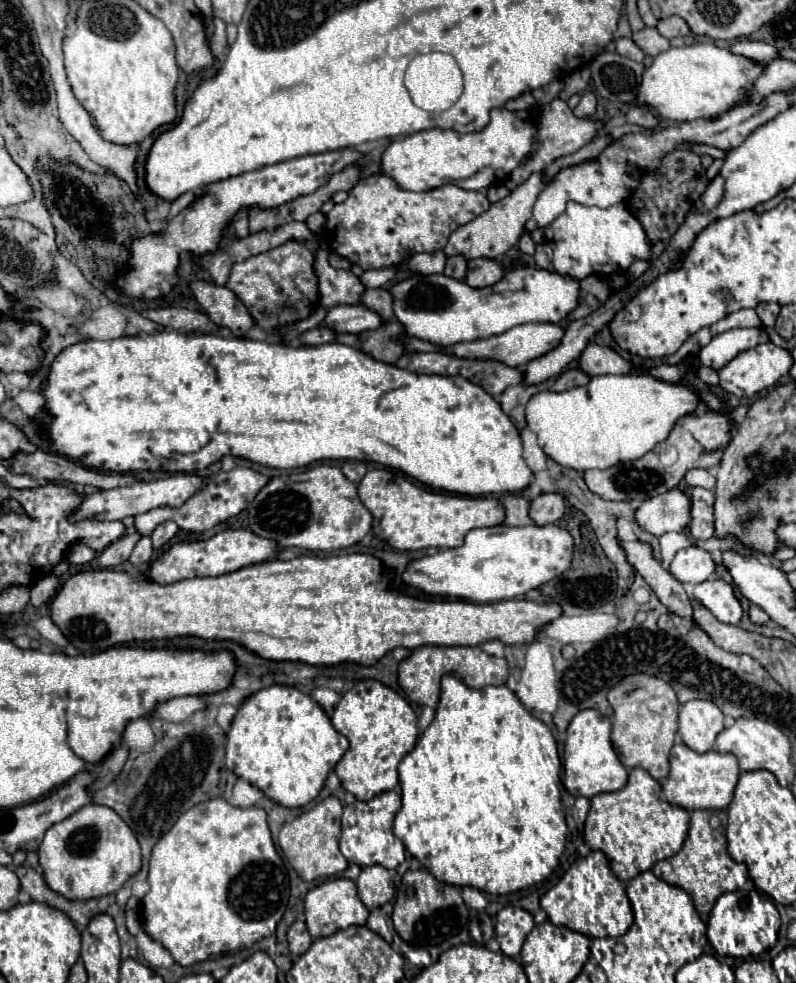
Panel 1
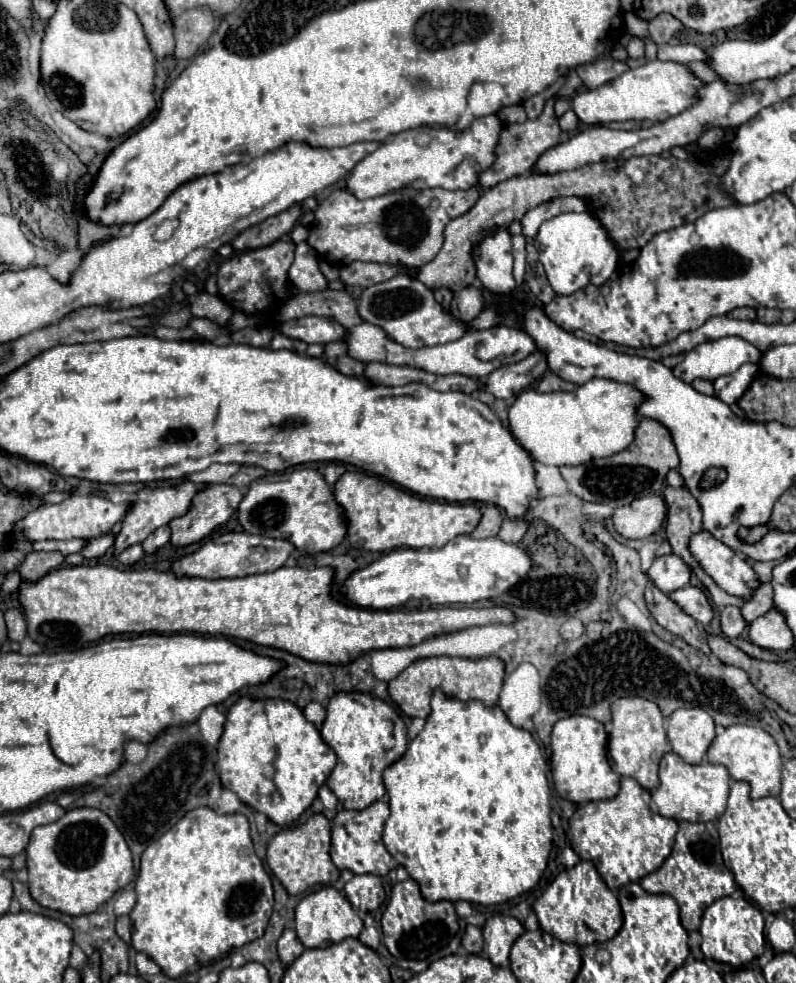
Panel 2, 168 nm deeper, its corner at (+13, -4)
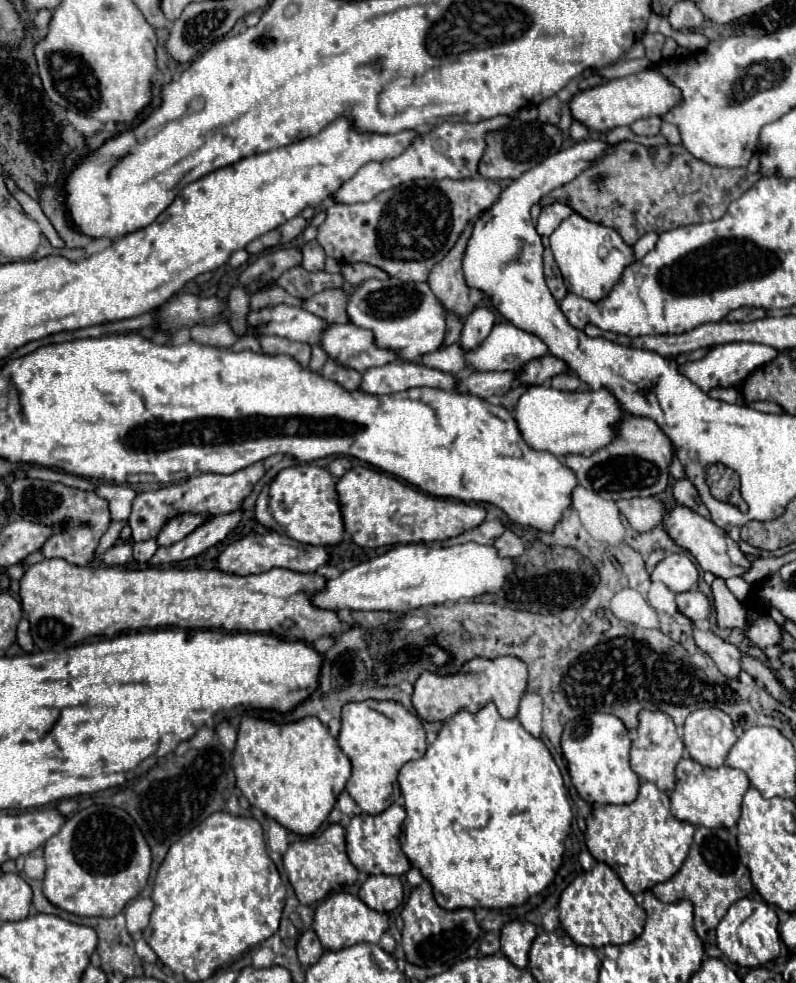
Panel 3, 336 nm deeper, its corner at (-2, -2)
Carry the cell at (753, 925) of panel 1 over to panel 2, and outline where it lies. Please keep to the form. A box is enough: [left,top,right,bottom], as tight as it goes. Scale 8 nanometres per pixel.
[699,897,765,967]

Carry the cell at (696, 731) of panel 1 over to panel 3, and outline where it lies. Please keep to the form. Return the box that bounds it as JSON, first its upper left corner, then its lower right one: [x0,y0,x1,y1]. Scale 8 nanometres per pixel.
[684,707,736,767]

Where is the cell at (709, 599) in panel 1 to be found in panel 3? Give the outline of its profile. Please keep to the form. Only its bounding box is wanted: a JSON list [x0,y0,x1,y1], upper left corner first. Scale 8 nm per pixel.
[676,589,710,621]

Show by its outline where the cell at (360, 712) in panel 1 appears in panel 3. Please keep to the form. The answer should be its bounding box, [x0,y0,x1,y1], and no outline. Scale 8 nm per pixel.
[338,701,426,815]

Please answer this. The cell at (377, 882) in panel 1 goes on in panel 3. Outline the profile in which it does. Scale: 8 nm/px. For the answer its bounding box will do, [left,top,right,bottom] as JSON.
[360,875,404,913]

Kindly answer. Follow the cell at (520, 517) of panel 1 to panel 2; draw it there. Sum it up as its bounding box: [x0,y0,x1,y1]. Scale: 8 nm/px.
[471,505,503,539]

